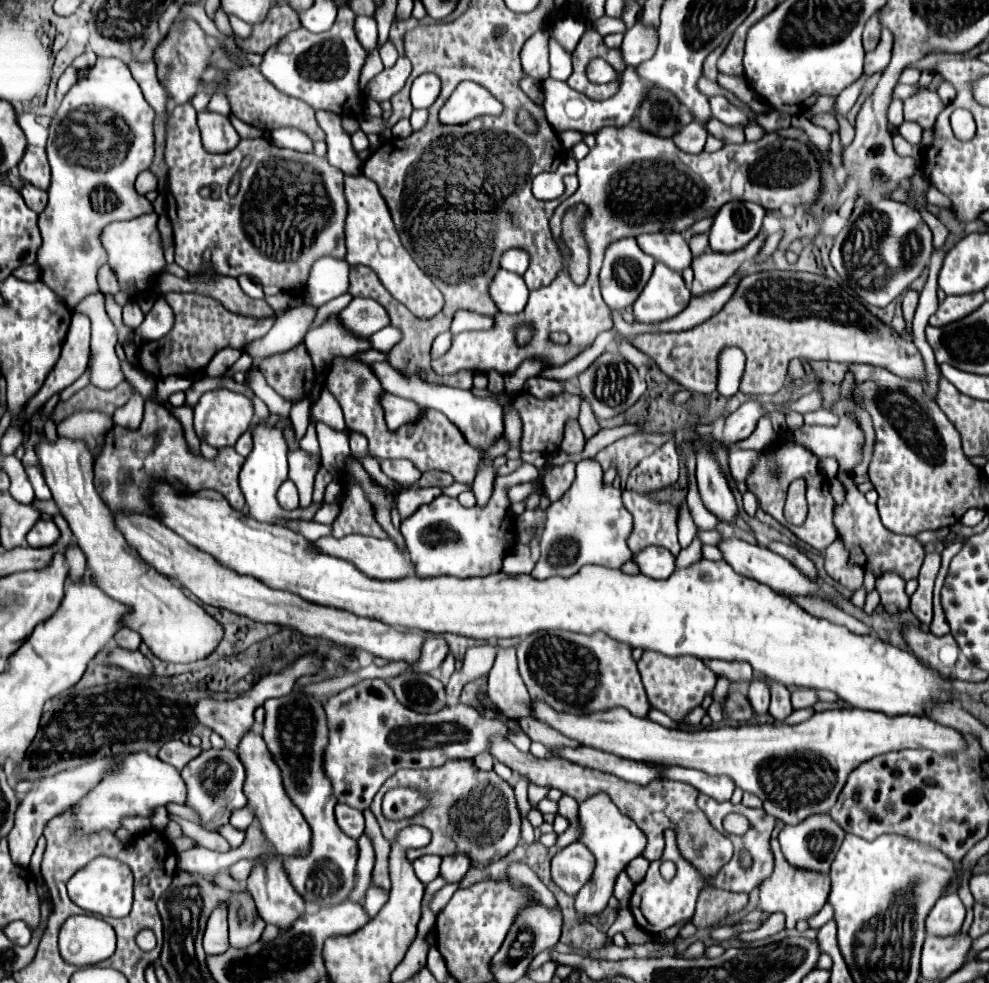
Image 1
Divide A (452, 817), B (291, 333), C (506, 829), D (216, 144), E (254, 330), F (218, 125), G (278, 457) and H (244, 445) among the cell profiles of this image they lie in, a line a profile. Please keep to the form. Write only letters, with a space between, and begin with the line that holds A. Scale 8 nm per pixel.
A C
B
D F
E
G
H

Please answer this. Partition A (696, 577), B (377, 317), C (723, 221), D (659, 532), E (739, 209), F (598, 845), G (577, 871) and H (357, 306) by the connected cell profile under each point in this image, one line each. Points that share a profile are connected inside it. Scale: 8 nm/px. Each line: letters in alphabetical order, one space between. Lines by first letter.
A
B H
C E
D
F
G

